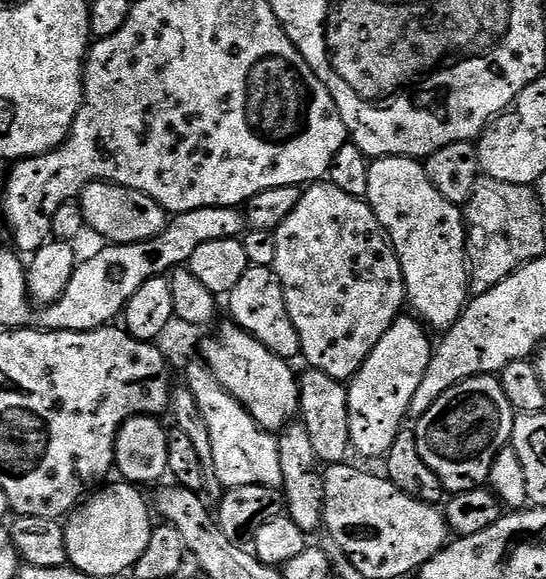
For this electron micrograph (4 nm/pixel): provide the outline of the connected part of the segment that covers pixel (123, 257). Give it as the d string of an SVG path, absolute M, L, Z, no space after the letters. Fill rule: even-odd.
M201 207L193 211L174 214L167 225L153 239L145 239L128 245L107 243L100 255L88 262L76 264L69 287L52 302L40 308L38 328L57 331L93 331L112 324L123 308L133 299L137 287L154 277L170 274L186 266L193 251L213 239L239 239L248 228L244 210L239 207Z

